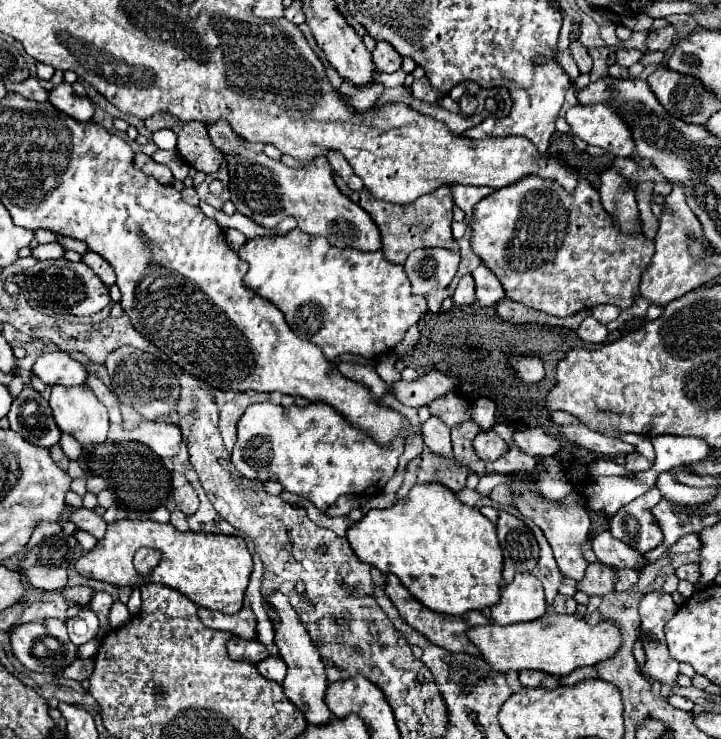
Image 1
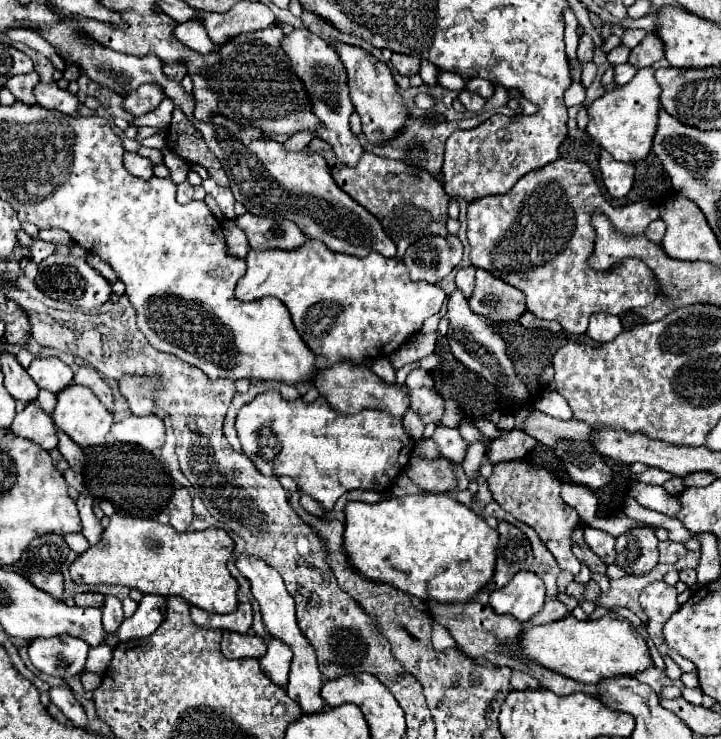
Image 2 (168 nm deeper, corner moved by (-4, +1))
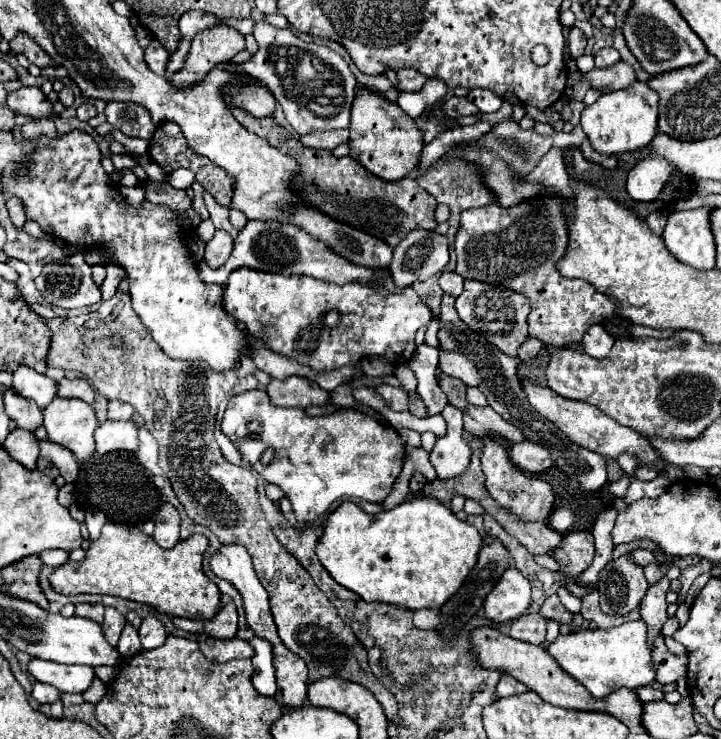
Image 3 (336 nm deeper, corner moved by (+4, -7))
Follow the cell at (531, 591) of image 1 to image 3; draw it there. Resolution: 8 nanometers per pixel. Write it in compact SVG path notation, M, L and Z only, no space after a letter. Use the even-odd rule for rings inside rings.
M509 566L507 572L499 578L495 588L487 594L483 602L485 616L495 622L511 622L525 614L531 602L531 584L529 580L515 568Z

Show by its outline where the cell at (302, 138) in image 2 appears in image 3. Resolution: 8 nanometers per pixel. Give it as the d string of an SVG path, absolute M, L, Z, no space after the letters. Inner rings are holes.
M335 130L335 132L313 132L313 134L303 134L299 140L307 148L325 148L333 150L337 144L347 142L349 130Z

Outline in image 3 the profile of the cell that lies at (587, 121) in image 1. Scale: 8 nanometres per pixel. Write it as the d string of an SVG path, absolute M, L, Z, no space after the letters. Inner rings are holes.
M635 82L629 88L601 94L591 106L581 112L581 126L591 146L601 154L621 154L627 150L645 148L657 132L659 96L645 84Z

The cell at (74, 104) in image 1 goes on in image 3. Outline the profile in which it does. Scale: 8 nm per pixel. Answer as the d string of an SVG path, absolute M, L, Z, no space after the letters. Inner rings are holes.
M19 88L7 96L7 106L15 114L25 114L25 116L49 116L53 114L51 102L45 98L41 88Z

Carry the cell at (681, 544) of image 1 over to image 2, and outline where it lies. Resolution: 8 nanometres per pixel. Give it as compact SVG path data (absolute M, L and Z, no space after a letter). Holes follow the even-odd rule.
M665 540L665 542L659 544L659 562L663 562L663 564L675 564L687 552L689 552L687 546L683 546L681 542Z

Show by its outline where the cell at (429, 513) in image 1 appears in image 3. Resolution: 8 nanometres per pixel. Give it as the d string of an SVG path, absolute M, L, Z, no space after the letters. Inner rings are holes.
M415 498L401 502L393 510L379 512L375 516L365 514L353 502L343 502L335 512L329 514L315 554L335 582L359 594L365 602L385 602L417 610L441 608L451 598L451 594L459 590L459 584L463 584L467 572L471 572L475 566L481 542L481 534L475 526L457 520L457 516L435 498Z

